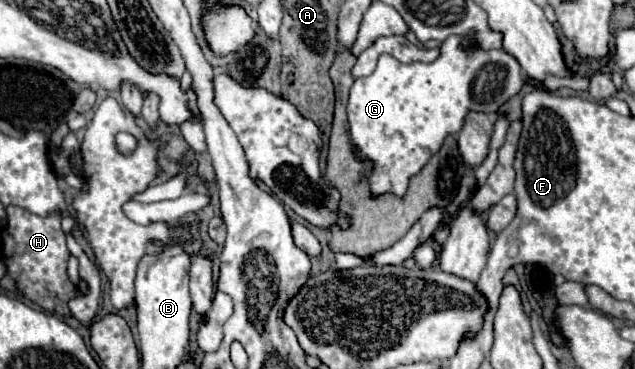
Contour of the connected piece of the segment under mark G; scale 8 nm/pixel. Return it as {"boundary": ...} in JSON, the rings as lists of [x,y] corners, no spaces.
{"boundary":[[[449,36],[441,48],[435,62],[413,62],[401,64],[391,54],[381,54],[377,68],[367,78],[357,78],[351,86],[351,96],[347,104],[349,116],[349,140],[355,150],[355,158],[373,164],[371,176],[367,178],[369,192],[373,198],[381,194],[393,194],[403,198],[409,186],[409,178],[415,176],[429,158],[441,148],[447,136],[455,136],[461,130],[467,112],[495,114],[511,96],[515,96],[523,86],[521,66],[505,50],[461,50],[461,38]]]}

